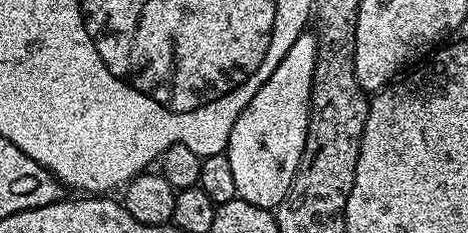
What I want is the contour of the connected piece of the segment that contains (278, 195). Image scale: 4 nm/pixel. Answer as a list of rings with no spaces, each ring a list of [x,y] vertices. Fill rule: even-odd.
[[[305,33],[290,45],[286,57],[278,61],[278,69],[270,73],[270,77],[250,97],[250,105],[238,113],[238,121],[234,121],[234,129],[230,129],[230,141],[226,152],[230,161],[230,170],[234,176],[234,189],[238,198],[242,201],[250,201],[250,205],[275,209],[286,197],[290,185],[296,176],[296,170],[300,164],[300,158],[306,145],[306,133],[308,122],[312,112],[312,86],[314,85],[314,73],[316,69],[316,58],[320,43],[316,40],[315,34]]]

